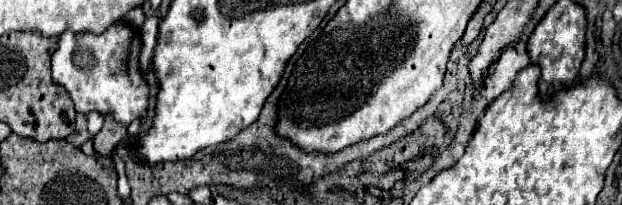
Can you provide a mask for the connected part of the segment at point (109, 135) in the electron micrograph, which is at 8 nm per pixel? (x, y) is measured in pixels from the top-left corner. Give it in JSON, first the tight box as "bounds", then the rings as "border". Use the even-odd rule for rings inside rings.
{"bounds":[95,119,127,157],"border":[[[113,119],[109,123],[103,125],[103,129],[95,135],[95,151],[101,153],[103,157],[111,157],[111,151],[113,147],[125,137],[127,133],[127,127],[125,125],[119,125],[115,123]]]}

